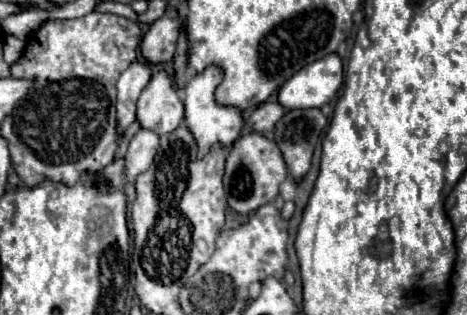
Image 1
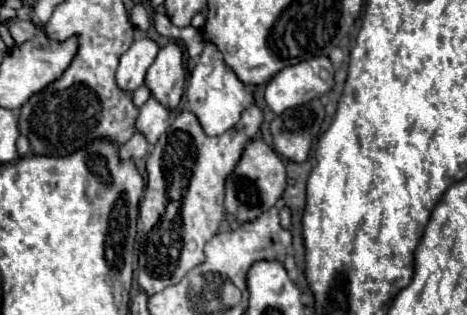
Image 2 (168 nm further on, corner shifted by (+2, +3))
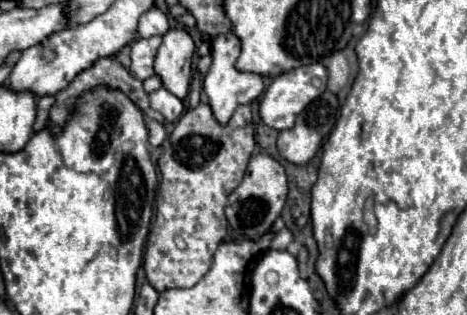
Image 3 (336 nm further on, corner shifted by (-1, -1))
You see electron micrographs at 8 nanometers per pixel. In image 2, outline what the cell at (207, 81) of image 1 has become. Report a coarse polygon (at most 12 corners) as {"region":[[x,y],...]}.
{"region":[[206,43],[186,87],[204,133],[240,121],[252,91]]}

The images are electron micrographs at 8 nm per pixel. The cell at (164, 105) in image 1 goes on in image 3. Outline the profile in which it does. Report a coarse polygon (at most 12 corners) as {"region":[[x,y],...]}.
{"region":[[185,27],[163,35],[155,73],[179,99],[190,90],[195,45]]}

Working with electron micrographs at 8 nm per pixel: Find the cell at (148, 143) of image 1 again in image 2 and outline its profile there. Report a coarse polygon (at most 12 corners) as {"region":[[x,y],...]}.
{"region":[[150,97],[136,119],[136,133],[154,145],[170,111]]}

